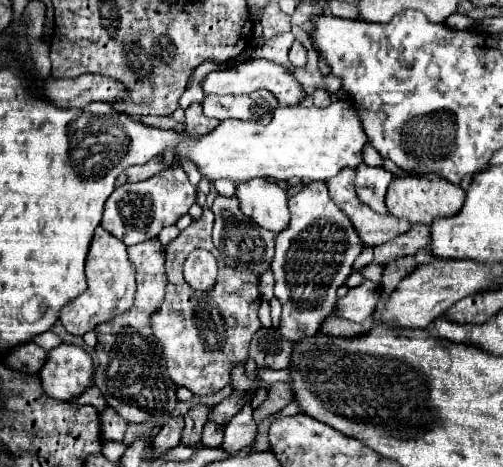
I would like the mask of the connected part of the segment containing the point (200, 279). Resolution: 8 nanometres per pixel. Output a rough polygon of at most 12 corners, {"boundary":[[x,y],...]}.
{"boundary":[[216,259],[186,261],[184,277],[198,291],[216,281]]}

